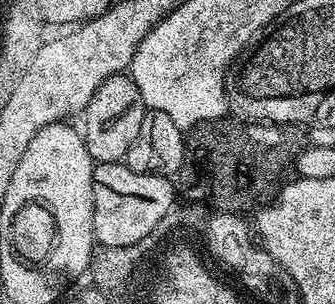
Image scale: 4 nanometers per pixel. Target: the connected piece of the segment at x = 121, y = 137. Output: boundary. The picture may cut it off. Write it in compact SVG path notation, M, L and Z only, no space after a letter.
M115 73L108 77L95 95L91 95L91 103L87 103L83 114L83 136L90 159L94 163L124 162L129 156L129 148L135 139L139 139L139 127L143 127L146 112L146 103L139 95L139 87L135 87L132 76Z

